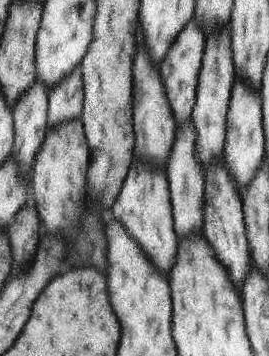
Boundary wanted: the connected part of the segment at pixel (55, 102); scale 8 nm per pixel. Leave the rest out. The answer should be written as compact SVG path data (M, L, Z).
M77 67L69 77L65 77L50 90L47 110L49 129L55 129L57 125L73 119L80 119L84 101L81 68Z

